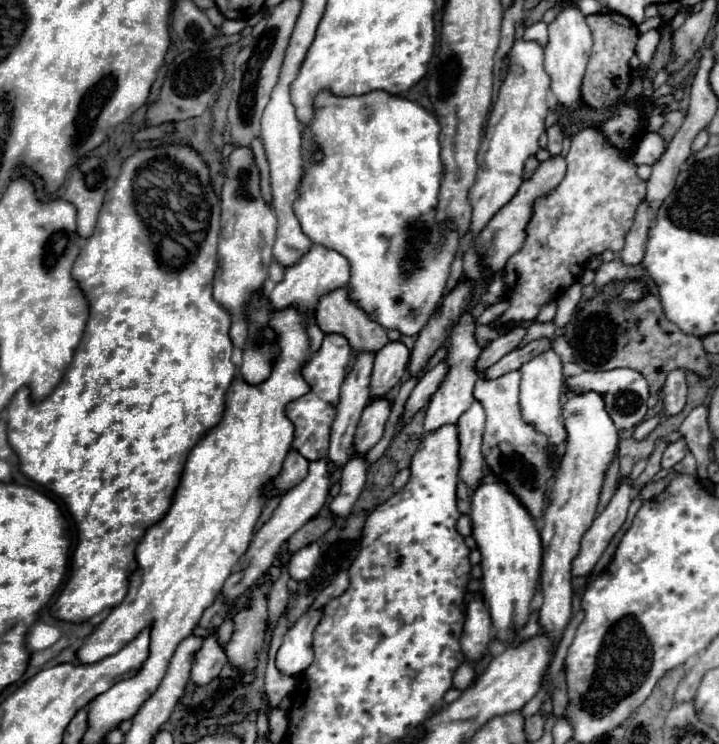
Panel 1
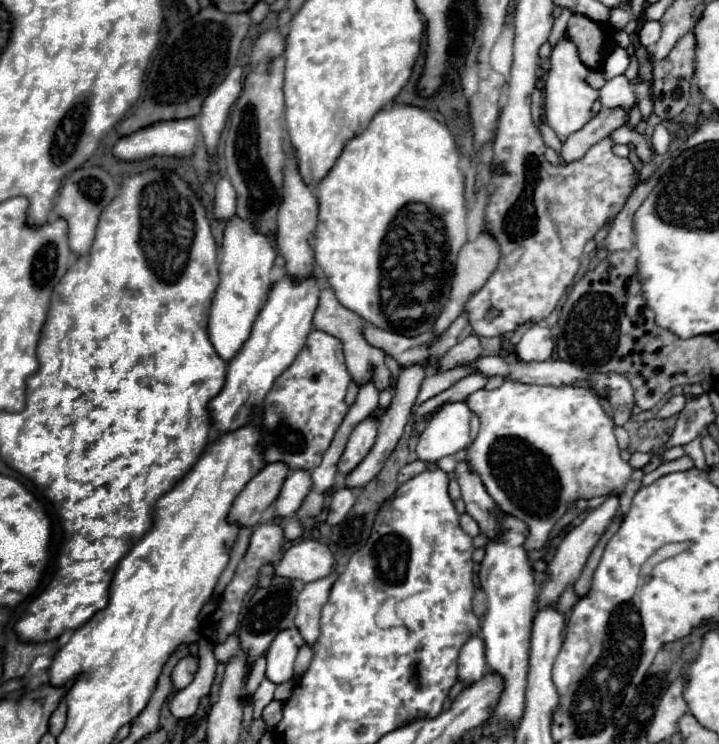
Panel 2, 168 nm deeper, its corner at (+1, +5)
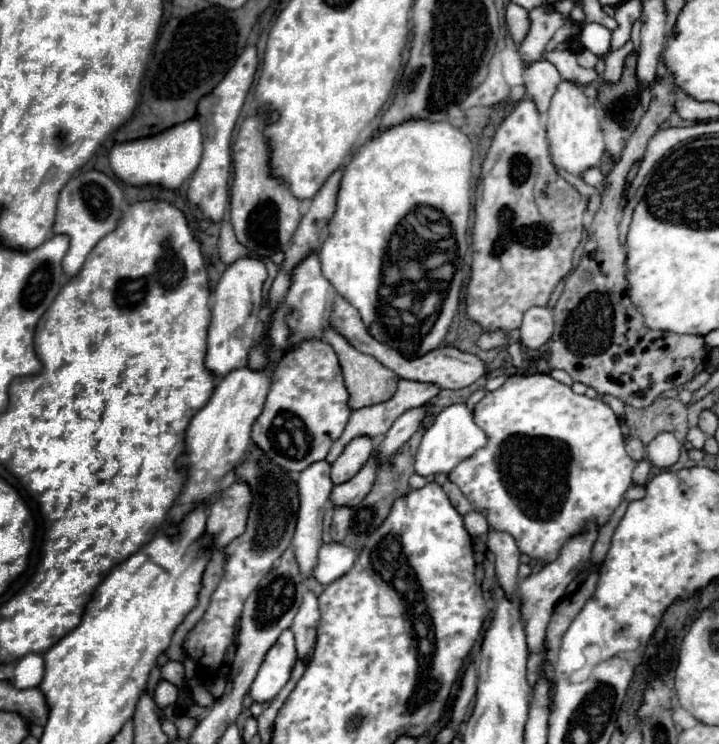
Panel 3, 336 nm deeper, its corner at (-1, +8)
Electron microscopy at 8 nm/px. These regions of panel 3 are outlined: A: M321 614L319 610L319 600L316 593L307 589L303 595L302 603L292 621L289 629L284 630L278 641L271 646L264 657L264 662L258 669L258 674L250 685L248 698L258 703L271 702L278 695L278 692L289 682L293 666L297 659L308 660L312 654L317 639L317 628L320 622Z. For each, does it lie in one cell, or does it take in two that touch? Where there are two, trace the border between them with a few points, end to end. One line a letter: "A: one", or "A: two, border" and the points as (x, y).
A: two, border (289, 628), (294, 637), (298, 658)

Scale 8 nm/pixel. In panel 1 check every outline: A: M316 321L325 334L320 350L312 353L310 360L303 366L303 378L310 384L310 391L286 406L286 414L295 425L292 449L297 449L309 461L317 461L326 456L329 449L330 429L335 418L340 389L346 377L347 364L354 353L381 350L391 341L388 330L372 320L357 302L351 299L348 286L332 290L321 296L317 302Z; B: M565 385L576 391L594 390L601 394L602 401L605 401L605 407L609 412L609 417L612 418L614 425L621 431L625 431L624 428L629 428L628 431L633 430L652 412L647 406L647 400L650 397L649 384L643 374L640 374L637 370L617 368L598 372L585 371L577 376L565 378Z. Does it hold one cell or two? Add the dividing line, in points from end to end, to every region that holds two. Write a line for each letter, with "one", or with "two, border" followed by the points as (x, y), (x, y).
A: two, border (325, 334), (331, 332), (340, 333), (354, 352)
B: one

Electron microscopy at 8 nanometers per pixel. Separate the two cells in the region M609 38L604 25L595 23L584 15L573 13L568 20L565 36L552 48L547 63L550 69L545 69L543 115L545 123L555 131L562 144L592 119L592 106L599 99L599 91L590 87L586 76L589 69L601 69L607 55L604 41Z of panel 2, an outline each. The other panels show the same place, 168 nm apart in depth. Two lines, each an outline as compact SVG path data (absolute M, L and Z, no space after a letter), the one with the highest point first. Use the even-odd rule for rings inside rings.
M573 13L568 20L565 36L575 43L579 57L586 67L592 70L601 69L607 55L604 41L610 38L604 25Z
M564 36L556 47L552 48L550 58L545 71L545 87L543 87L544 104L543 115L545 123L549 125L562 144L571 137L573 133L580 131L588 121L592 119L592 106L599 99L598 89L593 89L586 82L589 67L582 63L578 48L573 41Z

